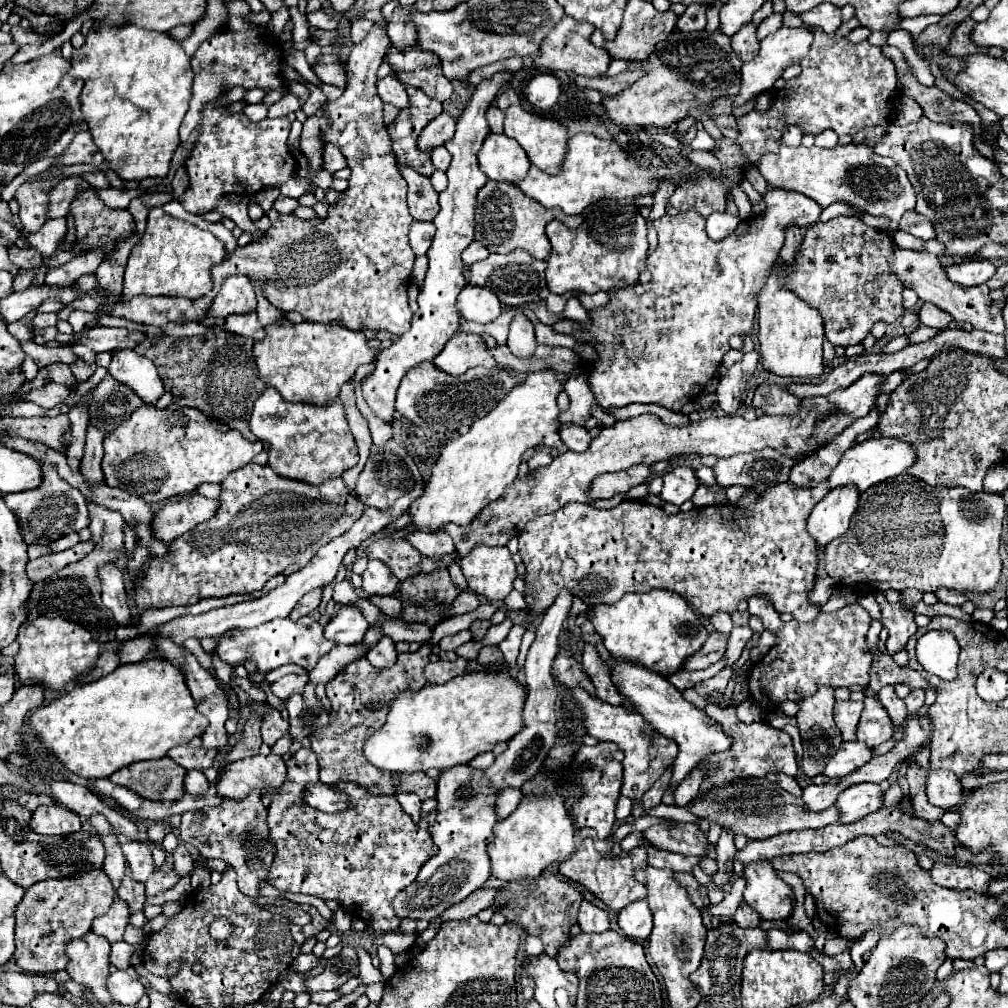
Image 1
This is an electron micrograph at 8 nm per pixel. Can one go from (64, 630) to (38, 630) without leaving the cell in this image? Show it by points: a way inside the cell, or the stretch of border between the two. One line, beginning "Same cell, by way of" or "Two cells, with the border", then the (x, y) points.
Same cell, by way of (51, 629)

